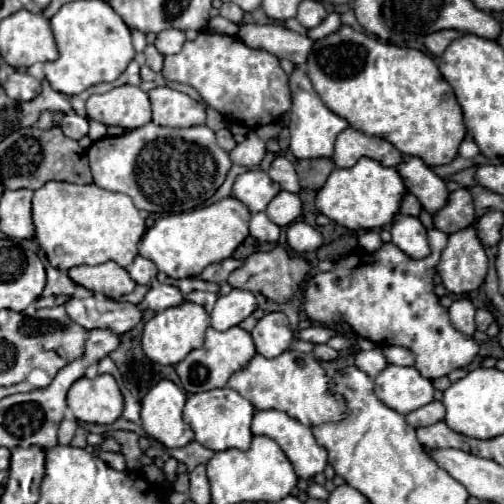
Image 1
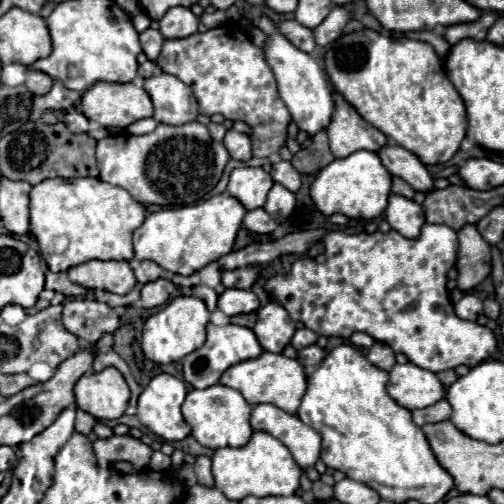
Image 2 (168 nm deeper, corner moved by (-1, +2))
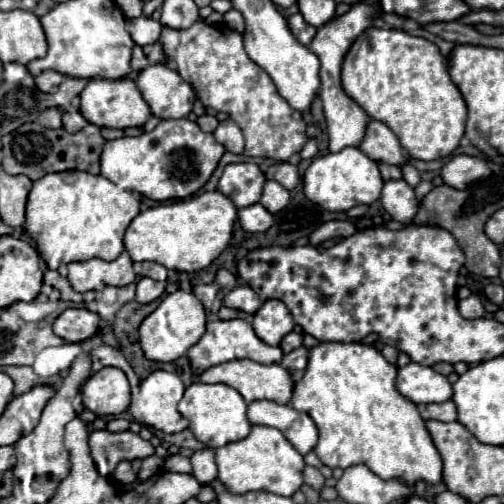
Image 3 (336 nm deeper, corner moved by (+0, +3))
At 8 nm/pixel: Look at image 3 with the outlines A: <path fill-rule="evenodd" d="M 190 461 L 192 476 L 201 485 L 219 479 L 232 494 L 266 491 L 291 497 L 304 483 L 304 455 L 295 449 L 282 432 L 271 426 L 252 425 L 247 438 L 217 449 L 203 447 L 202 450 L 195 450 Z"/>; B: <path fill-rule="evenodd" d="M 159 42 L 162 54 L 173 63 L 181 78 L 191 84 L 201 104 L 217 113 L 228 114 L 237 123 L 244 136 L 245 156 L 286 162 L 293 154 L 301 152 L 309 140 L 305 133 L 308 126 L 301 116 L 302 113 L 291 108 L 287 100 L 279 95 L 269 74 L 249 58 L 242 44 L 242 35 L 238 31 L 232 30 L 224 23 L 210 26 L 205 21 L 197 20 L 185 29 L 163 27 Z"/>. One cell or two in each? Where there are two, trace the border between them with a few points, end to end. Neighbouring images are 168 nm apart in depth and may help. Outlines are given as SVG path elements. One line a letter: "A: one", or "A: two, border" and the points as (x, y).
A: two, border (214, 449), (213, 453), (215, 455), (218, 478)
B: one

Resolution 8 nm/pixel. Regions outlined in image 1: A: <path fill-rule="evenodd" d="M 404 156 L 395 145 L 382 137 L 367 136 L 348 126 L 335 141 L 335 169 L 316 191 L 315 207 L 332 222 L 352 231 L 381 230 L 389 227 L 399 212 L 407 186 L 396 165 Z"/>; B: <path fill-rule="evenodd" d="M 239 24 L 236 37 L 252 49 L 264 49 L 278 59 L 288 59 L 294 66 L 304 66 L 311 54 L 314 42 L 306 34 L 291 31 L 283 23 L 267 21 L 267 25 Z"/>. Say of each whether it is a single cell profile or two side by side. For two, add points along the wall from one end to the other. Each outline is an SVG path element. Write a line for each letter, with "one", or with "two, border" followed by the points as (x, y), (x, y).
A: two, border (335, 166), (351, 166), (361, 156), (374, 158), (387, 166), (395, 166)
B: one

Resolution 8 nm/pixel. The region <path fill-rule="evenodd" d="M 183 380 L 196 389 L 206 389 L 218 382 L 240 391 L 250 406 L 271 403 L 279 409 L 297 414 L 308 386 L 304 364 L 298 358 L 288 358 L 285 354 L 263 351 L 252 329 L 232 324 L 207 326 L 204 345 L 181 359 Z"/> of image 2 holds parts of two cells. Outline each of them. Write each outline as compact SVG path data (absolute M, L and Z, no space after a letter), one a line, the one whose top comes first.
M209 322L207 339L204 345L181 359L183 365L182 378L196 389L206 389L212 387L212 385L217 385L220 376L232 365L247 359L254 359L260 356L262 352L263 348L260 346L260 342L258 342L258 338L254 335L252 329L231 322L222 326Z
M263 351L260 356L254 359L247 359L226 369L224 374L220 376L219 382L226 387L240 391L250 406L271 403L286 413L295 415L308 386L304 368L303 362L298 358L285 357L284 353L274 354Z

